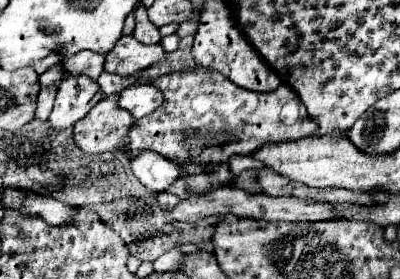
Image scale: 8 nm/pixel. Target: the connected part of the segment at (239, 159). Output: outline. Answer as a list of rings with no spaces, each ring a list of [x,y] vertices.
[[[233,155],[229,160],[229,168],[232,174],[238,175],[246,169],[261,169],[264,164],[252,156]]]

